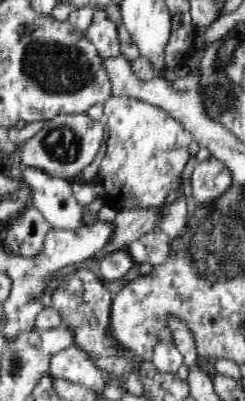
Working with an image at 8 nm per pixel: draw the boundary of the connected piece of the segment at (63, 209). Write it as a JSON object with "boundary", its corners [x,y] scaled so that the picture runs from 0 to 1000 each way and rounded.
{"boundary":[[[114,414],[86,431],[94,456],[122,469],[139,516],[216,571],[318,576],[339,564],[351,516],[318,506],[278,449]]]}

